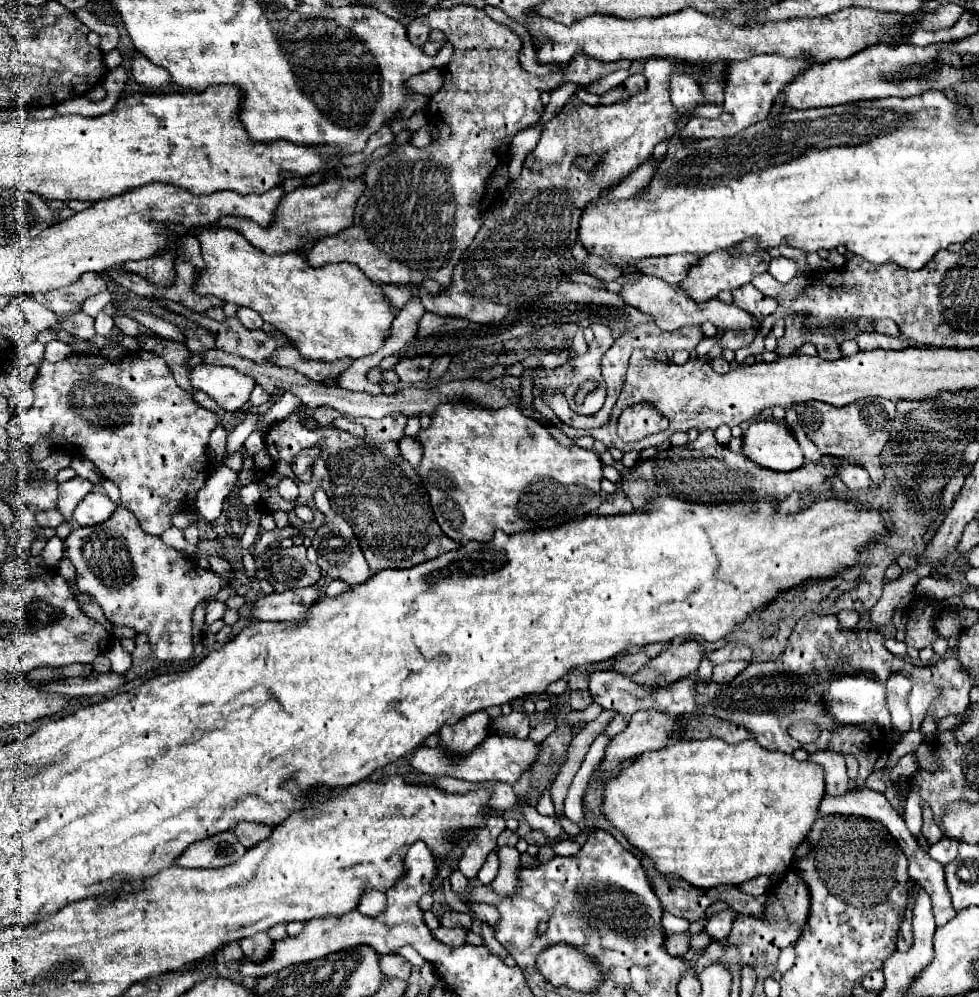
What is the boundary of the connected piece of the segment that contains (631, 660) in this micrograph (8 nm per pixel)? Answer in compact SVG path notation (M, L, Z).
M640 648L638 652L628 652L622 658L618 658L616 664L614 664L614 670L616 672L622 672L626 676L632 676L638 670L642 670L648 662L650 662L650 656L644 654L644 648Z

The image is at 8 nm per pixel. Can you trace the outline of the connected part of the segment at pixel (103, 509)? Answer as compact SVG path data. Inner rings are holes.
M90 492L84 496L80 506L74 510L74 522L78 526L94 526L98 522L104 522L110 518L112 510L116 510L116 504L100 492Z

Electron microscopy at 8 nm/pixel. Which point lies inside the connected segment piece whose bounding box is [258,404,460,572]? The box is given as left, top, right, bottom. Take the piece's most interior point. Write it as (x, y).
(371, 486)

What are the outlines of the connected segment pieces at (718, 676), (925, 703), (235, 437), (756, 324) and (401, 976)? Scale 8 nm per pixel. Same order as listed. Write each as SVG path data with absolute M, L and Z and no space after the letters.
M734 660L734 662L718 664L718 666L714 666L712 680L716 680L716 682L730 682L730 680L732 680L736 674L740 674L746 666L748 666L746 660Z
M912 682L912 690L908 694L908 708L912 714L911 730L920 730L922 720L930 704L938 698L940 690L932 682Z
M250 414L242 424L236 426L227 436L226 454L232 455L238 451L249 435L256 430L256 414Z
M642 276L640 282L634 284L624 284L620 296L634 308L652 314L656 320L656 326L660 326L662 330L676 330L682 326L700 326L704 322L712 322L718 328L724 328L722 334L716 336L720 348L730 348L730 350L738 350L738 348L746 348L754 342L754 338L760 334L760 320L752 314L748 314L742 308L736 308L732 304L722 304L718 298L706 300L706 302L694 302L680 286L668 284L662 278L656 276Z
M390 954L380 958L380 970L386 978L398 978L398 980L408 980L412 964L404 960L400 954Z

